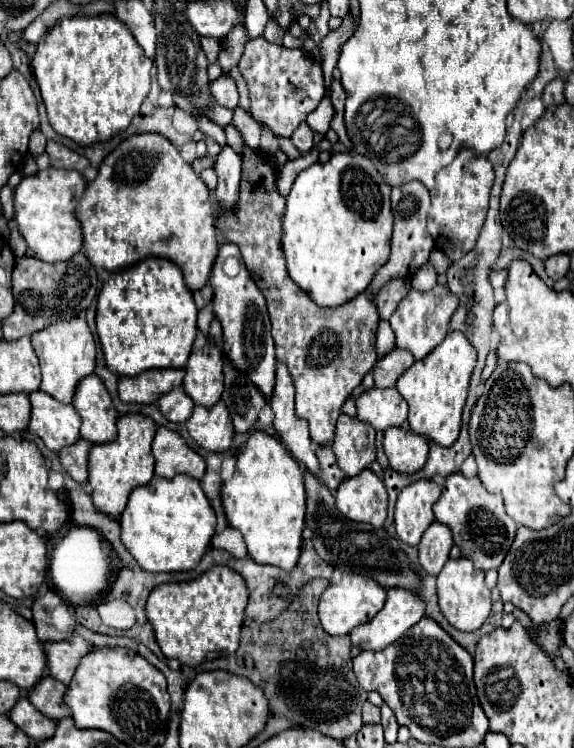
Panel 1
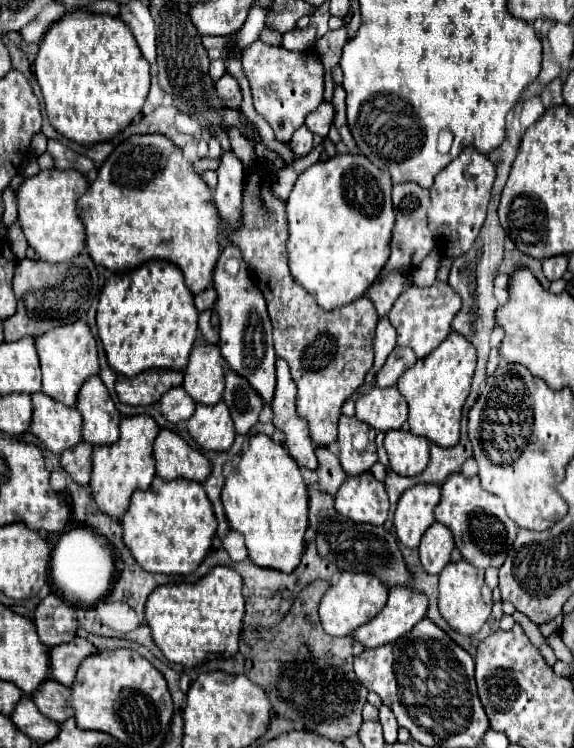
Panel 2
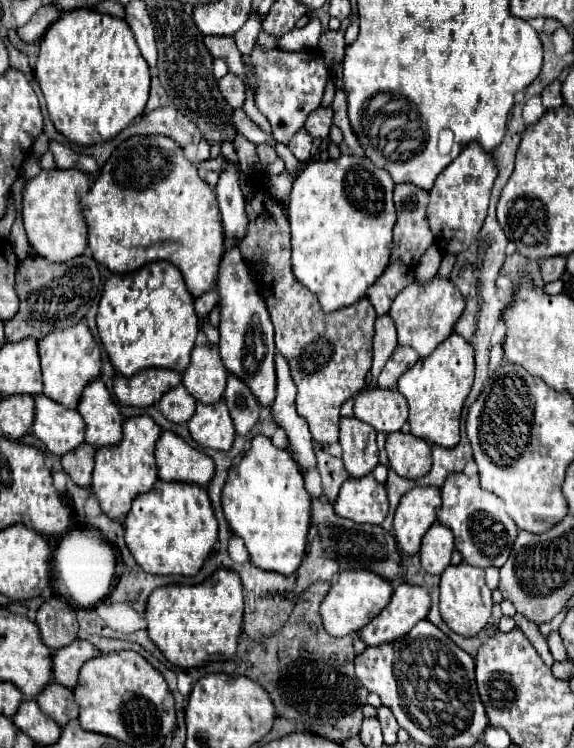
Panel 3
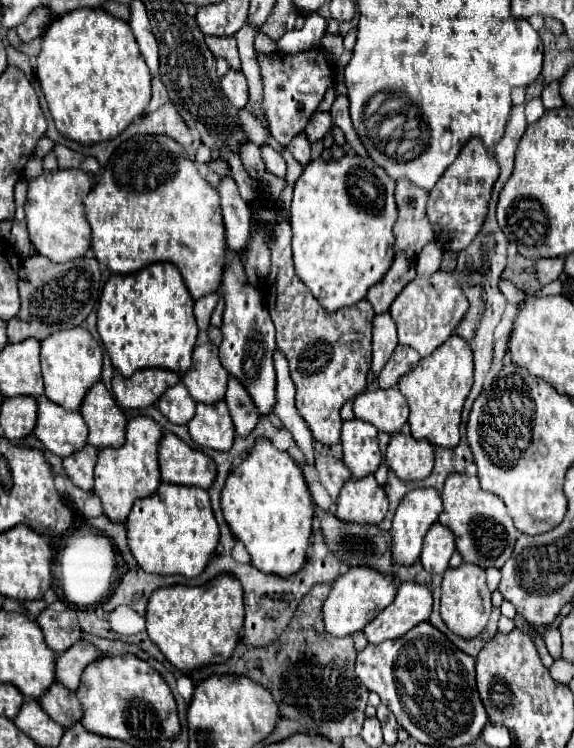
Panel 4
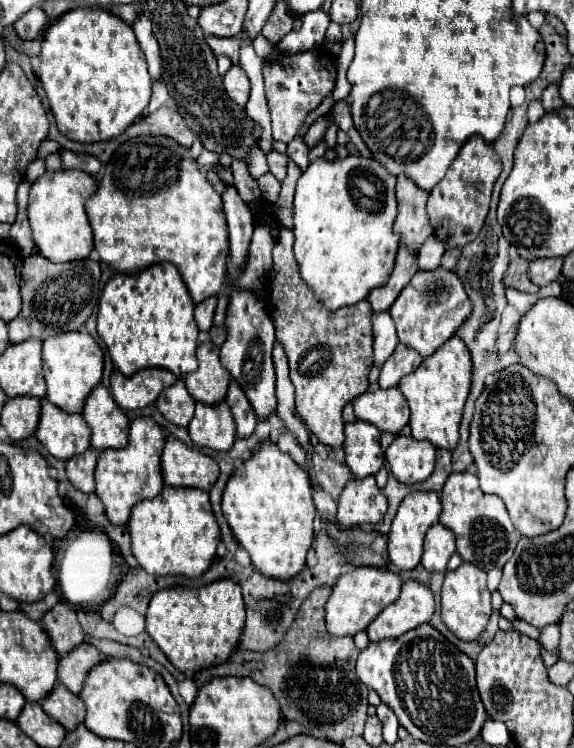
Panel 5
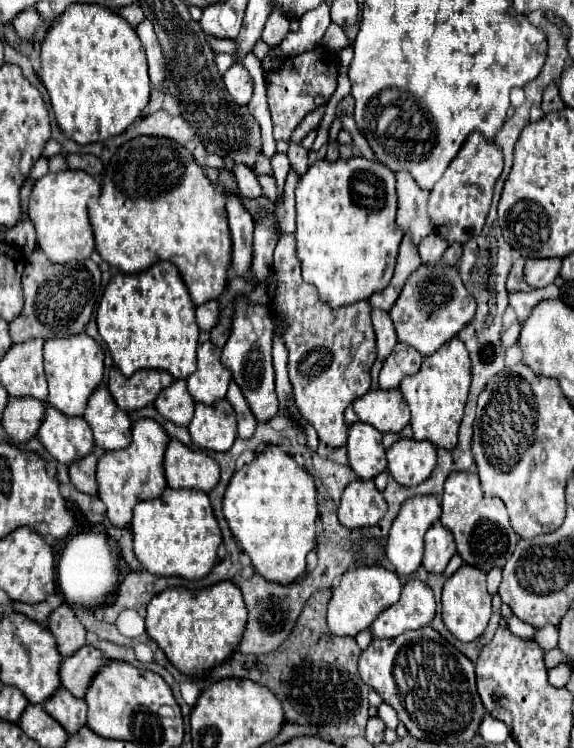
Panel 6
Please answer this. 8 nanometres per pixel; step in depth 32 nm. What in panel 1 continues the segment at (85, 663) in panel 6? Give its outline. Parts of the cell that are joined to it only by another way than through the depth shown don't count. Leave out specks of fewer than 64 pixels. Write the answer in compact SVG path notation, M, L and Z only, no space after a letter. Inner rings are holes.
M74 634L70 642L60 644L44 644L46 656L48 656L48 674L64 684L72 680L74 670L82 656L86 656L94 646L86 642L80 634Z

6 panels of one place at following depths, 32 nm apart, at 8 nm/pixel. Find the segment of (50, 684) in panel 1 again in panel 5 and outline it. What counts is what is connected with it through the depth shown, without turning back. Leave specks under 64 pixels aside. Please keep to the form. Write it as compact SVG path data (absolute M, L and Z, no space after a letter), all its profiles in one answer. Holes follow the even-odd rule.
M56 684L56 688L40 702L40 706L44 708L48 716L60 722L68 732L76 730L86 716L84 702L72 692L68 692L68 688L64 688L62 684Z

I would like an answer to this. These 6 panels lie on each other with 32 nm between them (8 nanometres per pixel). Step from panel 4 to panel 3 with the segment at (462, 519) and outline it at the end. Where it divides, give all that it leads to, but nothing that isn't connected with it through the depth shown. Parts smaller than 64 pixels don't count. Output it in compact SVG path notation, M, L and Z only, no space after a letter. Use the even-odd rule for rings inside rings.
M448 476L448 480L442 486L442 508L438 510L438 522L454 532L456 550L462 554L464 562L478 568L500 568L508 560L512 544L518 536L518 528L506 514L504 502L496 494L482 490L478 476Z

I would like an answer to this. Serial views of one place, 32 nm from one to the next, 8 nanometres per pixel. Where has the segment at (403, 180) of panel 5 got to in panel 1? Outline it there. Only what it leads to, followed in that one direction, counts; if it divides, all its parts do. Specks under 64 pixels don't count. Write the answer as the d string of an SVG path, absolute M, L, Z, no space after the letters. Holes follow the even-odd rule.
M406 182L392 188L392 212L394 212L394 234L392 234L392 254L390 260L378 270L374 282L368 286L368 294L376 292L384 286L390 278L410 278L424 260L428 260L430 252L434 250L434 240L426 230L426 212L430 208L430 194L420 182Z

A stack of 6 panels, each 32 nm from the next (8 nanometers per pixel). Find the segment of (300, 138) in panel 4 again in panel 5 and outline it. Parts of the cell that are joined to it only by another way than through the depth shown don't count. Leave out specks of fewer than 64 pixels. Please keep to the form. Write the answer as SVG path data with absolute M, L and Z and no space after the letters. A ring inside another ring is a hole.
M294 138L290 144L288 144L288 150L286 154L290 156L290 160L304 172L308 168L308 146L304 144L302 138Z

